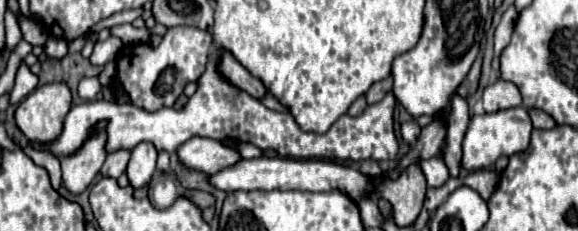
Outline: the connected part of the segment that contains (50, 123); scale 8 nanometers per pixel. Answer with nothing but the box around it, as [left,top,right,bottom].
[16,91,70,143]

